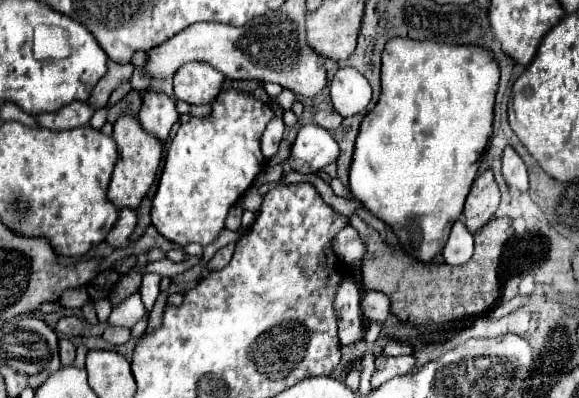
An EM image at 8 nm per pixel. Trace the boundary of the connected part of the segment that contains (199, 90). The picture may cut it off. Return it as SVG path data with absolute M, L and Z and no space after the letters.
M184 63L174 75L174 95L190 105L212 103L222 91L224 75L208 63Z

